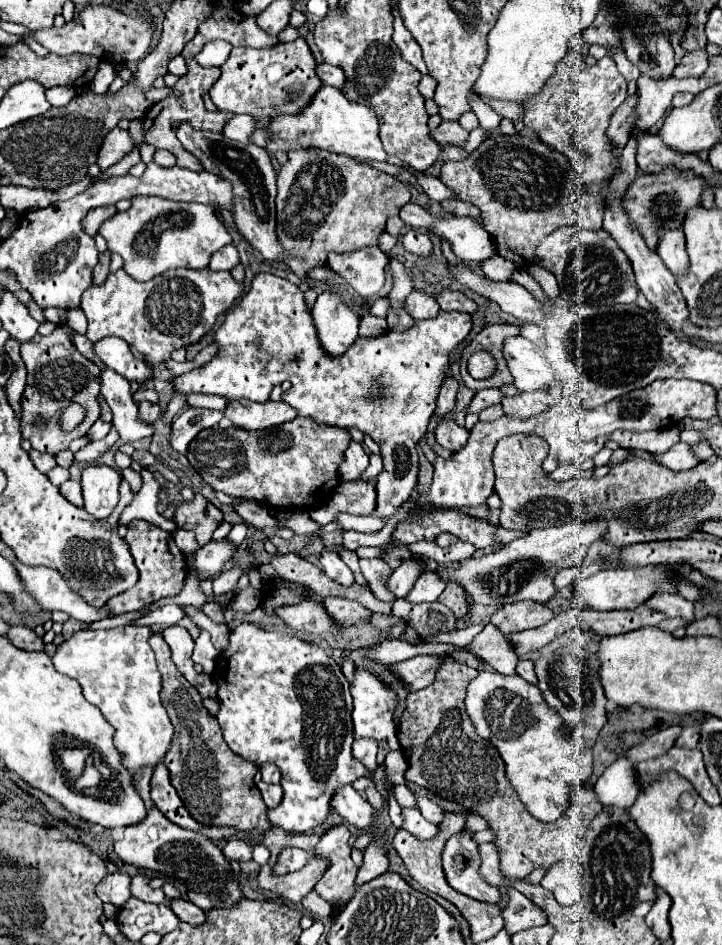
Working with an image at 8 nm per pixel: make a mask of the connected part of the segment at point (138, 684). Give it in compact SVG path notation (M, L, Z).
M120 626L120 628L112 628L112 630L78 630L70 640L62 642L52 658L54 666L58 672L72 676L84 690L86 700L92 702L94 706L100 708L102 716L114 726L116 734L114 734L114 746L122 756L122 766L126 766L126 770L136 772L144 766L154 768L158 766L166 752L170 750L170 744L174 740L174 728L170 724L170 718L160 702L160 674L156 668L156 660L154 660L154 652L148 646L148 638L150 638L150 628L148 626Z

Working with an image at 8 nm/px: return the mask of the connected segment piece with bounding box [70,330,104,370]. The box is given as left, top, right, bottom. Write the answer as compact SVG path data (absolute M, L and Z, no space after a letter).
M70 330L70 332L72 332L72 336L70 336L70 338L72 338L72 344L76 344L76 348L78 348L88 360L96 362L96 364L100 366L100 370L104 370L104 366L100 364L100 360L98 360L98 358L94 356L94 352L92 352L92 342L90 342L84 334L78 334L76 330Z

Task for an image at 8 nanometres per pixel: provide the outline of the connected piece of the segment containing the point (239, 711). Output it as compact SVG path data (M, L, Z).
M240 624L230 632L228 648L218 656L214 680L218 684L220 702L220 712L216 718L230 750L258 766L272 762L282 772L280 784L284 788L284 798L280 806L268 810L268 820L274 826L298 834L322 824L330 812L328 802L334 790L370 774L368 768L350 752L354 742L350 722L350 684L334 658L328 656L320 646L306 644L294 636L268 632L256 624Z

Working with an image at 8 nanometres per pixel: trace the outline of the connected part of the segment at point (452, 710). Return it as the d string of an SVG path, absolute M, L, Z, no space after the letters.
M440 654L438 658L442 660L442 666L436 670L436 680L430 686L408 694L406 708L400 716L398 742L408 762L406 782L414 782L458 806L470 806L474 814L482 816L496 834L494 846L500 856L500 872L508 880L520 880L540 866L550 870L556 862L574 858L580 850L586 824L602 810L594 792L580 786L570 796L570 808L556 822L542 824L534 820L508 784L504 762L496 748L482 740L464 716L462 702L466 686L476 678L478 670L456 662L450 654Z

